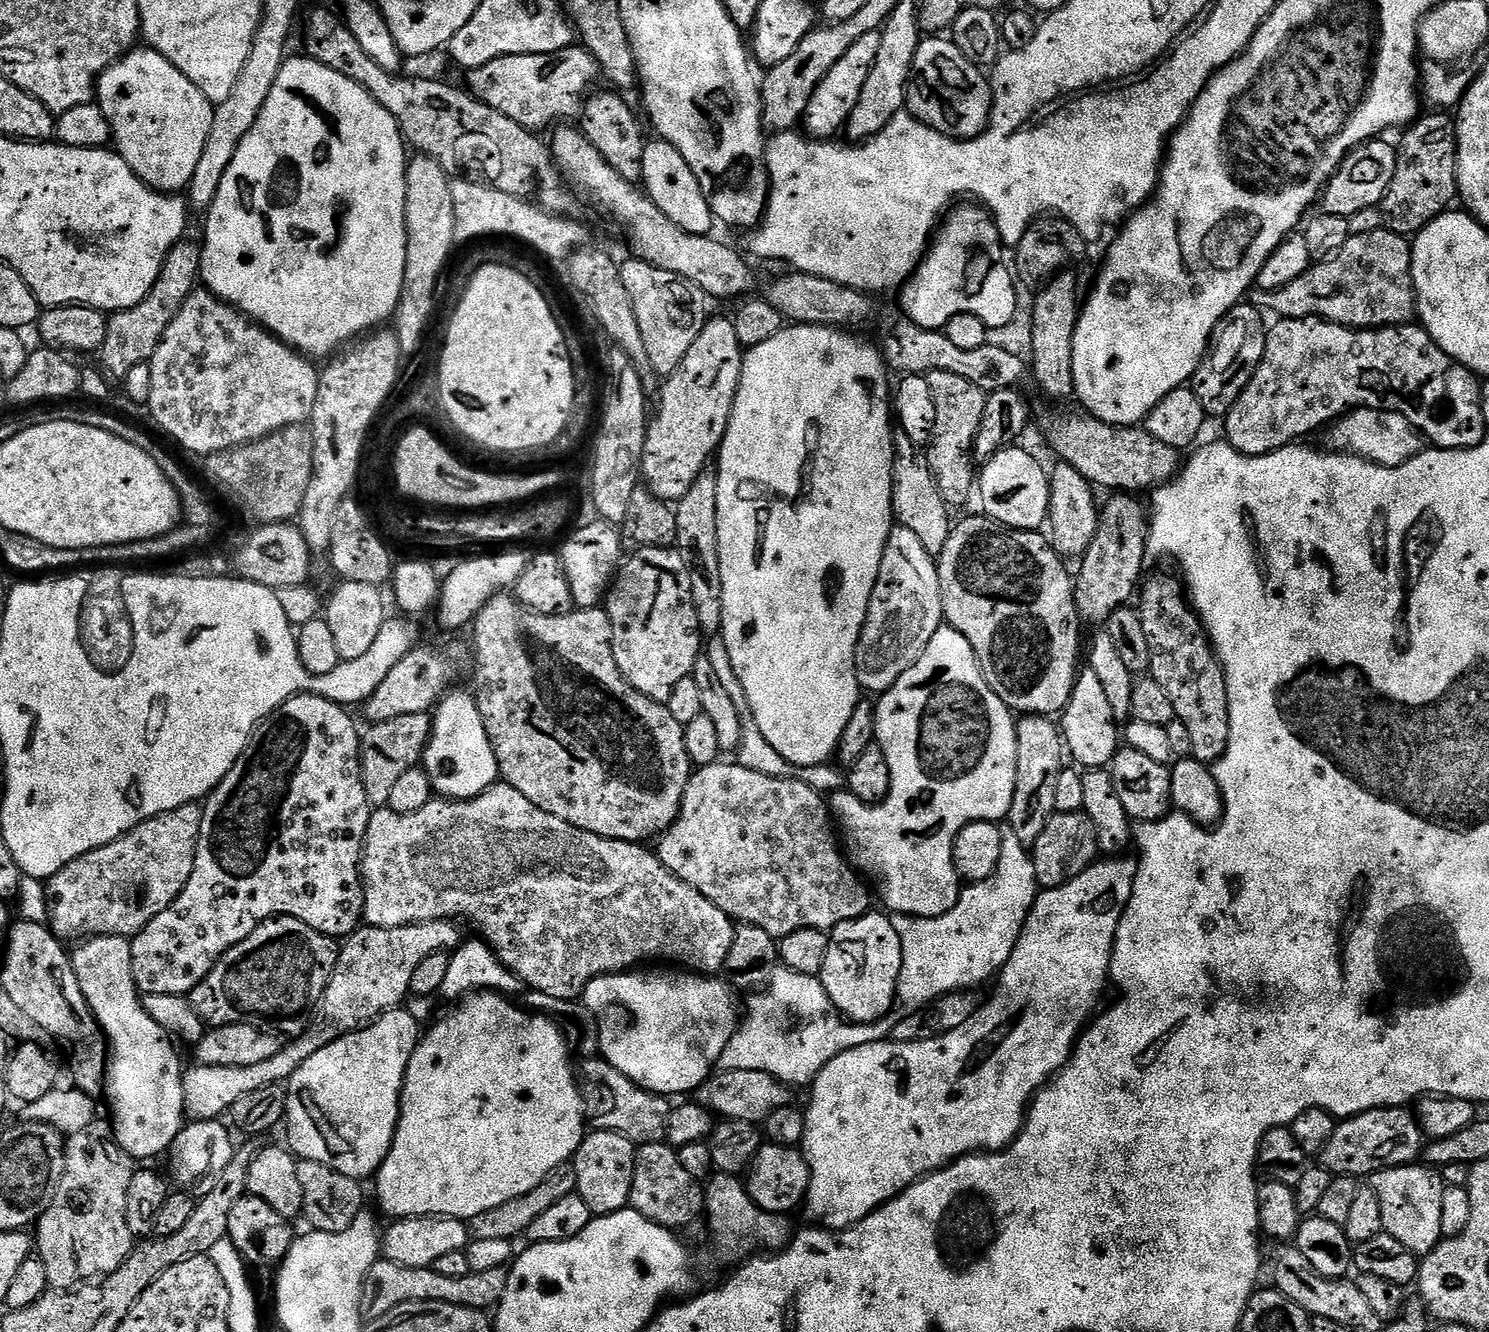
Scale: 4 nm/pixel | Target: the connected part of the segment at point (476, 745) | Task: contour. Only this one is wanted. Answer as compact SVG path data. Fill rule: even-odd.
M452 690L436 705L432 716L432 737L424 750L422 767L428 773L433 789L450 800L473 800L490 785L500 780L498 762L476 708L476 698L471 691Z

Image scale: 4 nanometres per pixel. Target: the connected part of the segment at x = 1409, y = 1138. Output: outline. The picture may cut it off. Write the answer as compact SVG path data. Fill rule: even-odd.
M1404 1106L1375 1108L1341 1119L1334 1134L1330 1134L1330 1142L1326 1142L1318 1154L1319 1163L1327 1172L1357 1178L1368 1178L1373 1172L1417 1163L1426 1147L1426 1137L1417 1113L1408 1111L1412 1110Z

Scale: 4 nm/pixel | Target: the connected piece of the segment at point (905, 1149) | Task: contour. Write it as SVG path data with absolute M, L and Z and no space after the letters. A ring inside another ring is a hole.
M1100 858L1095 864L1090 865L1078 878L1066 882L1057 888L1043 889L1032 901L1032 909L1024 923L1022 934L1010 954L1010 958L998 973L1000 985L992 996L992 1001L981 1003L970 1022L962 1022L958 1030L950 1030L950 1034L942 1034L938 1038L930 1038L926 1042L898 1042L891 1038L878 1038L873 1044L866 1046L854 1046L854 1050L846 1050L838 1054L826 1067L824 1067L810 1085L812 1097L808 1100L808 1108L804 1113L804 1138L803 1147L816 1148L816 1160L812 1164L812 1177L810 1178L810 1190L806 1201L806 1209L813 1216L813 1221L822 1222L823 1227L833 1230L841 1228L853 1228L862 1218L866 1218L874 1210L878 1210L884 1204L896 1199L904 1191L921 1180L929 1172L937 1172L945 1168L954 1160L960 1160L963 1156L983 1154L985 1152L1001 1152L1009 1144L1016 1141L1016 1136L1024 1126L1024 1117L1031 1104L1033 1096L1045 1087L1068 1064L1072 1056L1072 1049L1076 1047L1076 1041L1086 1025L1093 1019L1094 1013L1101 1007L1100 999L1104 991L1110 988L1112 974L1112 951L1116 941L1116 931L1120 925L1122 914L1130 902L1130 894L1134 890L1134 878L1136 877L1137 861L1120 860L1124 858Z

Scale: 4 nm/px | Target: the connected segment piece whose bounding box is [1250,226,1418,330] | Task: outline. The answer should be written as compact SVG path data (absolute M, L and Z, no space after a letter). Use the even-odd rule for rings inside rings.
M1381 226L1378 230L1374 230L1370 234L1358 234L1349 238L1346 246L1336 255L1331 256L1329 260L1322 260L1313 263L1308 271L1302 273L1294 282L1290 282L1290 286L1284 286L1282 290L1277 292L1261 292L1253 291L1250 296L1251 303L1255 304L1261 310L1267 310L1269 313L1277 312L1277 317L1286 320L1306 320L1309 318L1319 318L1321 320L1329 320L1332 324L1341 324L1343 328L1395 328L1398 324L1410 324L1417 319L1417 301L1416 301L1416 286L1412 281L1412 246L1409 237L1399 236L1396 232L1390 231L1388 228Z

